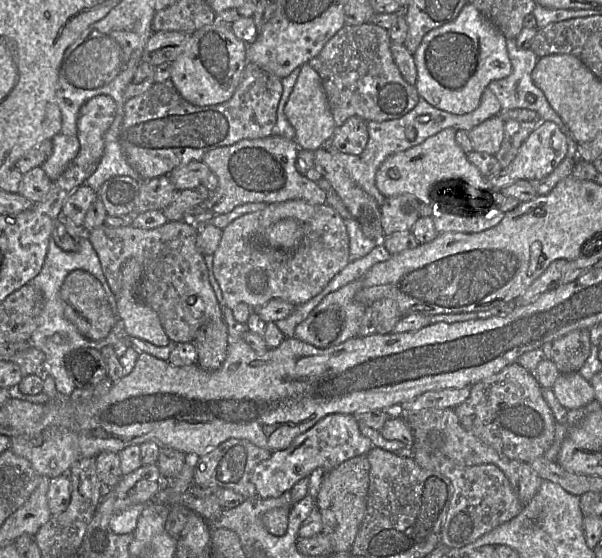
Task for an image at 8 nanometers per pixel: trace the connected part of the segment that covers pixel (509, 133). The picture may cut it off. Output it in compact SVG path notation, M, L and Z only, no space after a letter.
M505 121L504 139L499 151L494 155L502 169L507 168L515 159L520 146L537 127L537 121Z

